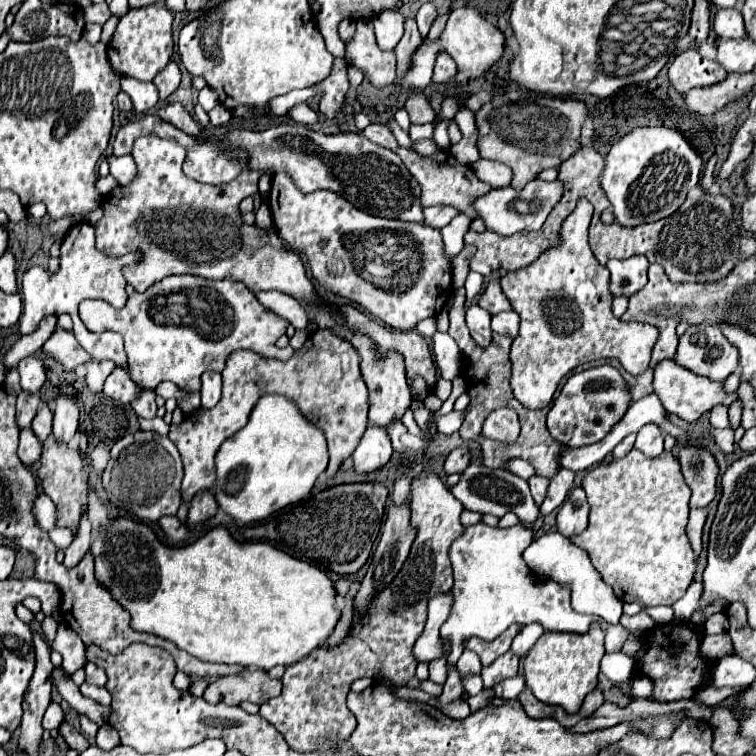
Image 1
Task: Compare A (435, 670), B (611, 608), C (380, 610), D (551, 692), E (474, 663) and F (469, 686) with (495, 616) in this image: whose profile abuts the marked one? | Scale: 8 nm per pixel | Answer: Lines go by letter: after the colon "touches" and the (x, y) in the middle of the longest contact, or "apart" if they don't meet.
A: touches (447, 671)
B: touches (560, 583)
C: touches (450, 558)
D: touches (574, 632)
E: touches (456, 661)
F: touches (461, 684)

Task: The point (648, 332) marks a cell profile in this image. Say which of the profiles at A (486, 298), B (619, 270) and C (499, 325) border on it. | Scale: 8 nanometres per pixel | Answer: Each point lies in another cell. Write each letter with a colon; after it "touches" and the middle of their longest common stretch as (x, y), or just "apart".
A: touches (504, 293)
B: touches (609, 281)
C: touches (519, 322)

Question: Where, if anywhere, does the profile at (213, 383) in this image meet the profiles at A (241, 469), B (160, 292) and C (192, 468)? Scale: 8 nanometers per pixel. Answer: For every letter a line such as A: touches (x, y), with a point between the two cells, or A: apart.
A: apart
B: touches (203, 373)
C: touches (221, 395)

